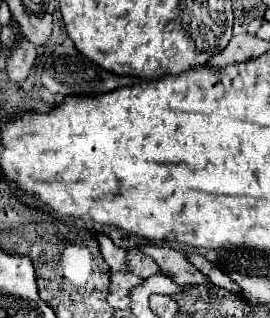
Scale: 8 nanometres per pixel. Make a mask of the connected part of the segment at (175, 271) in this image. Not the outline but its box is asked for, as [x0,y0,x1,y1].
[139,245,209,287]

